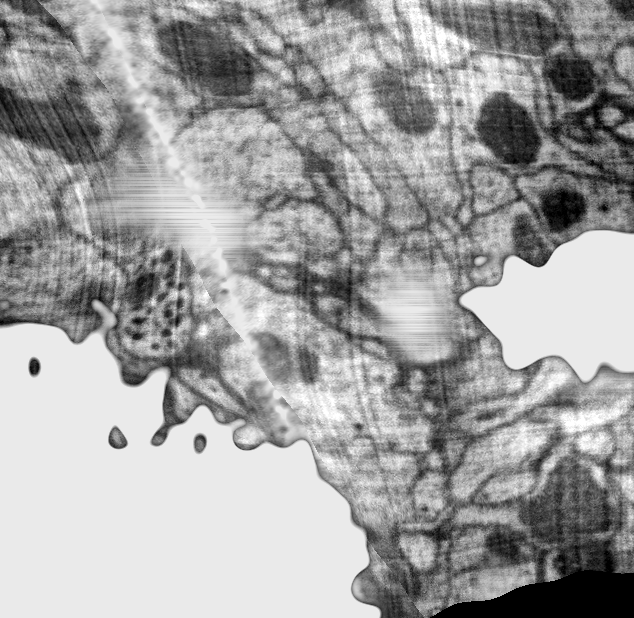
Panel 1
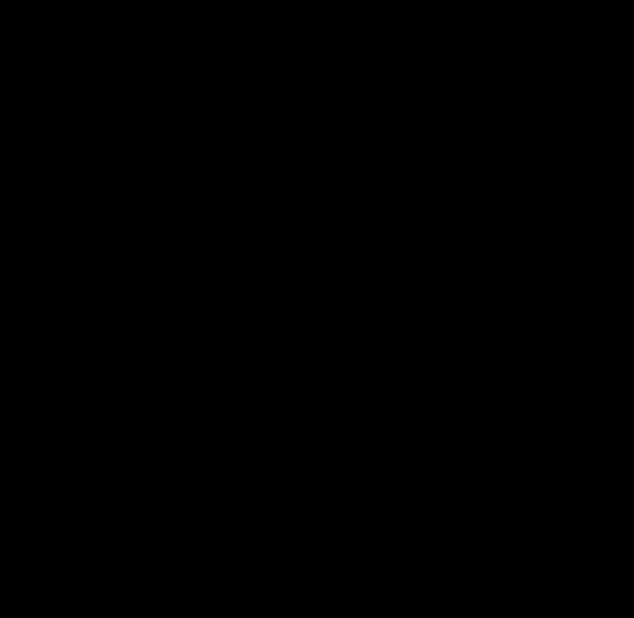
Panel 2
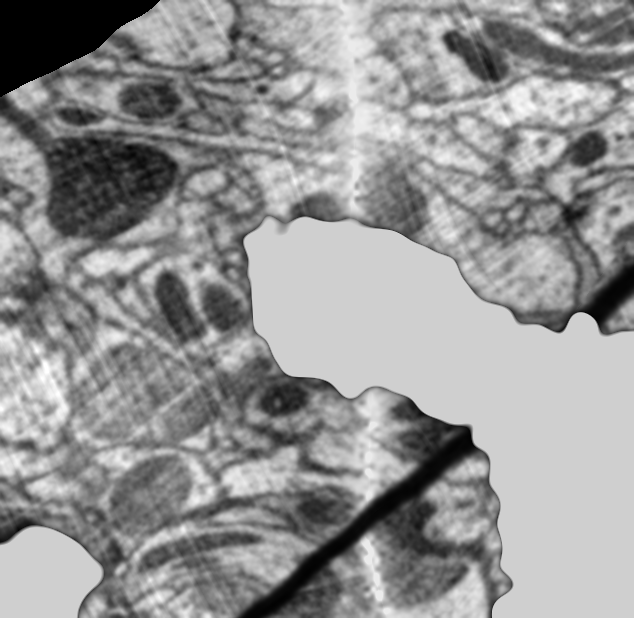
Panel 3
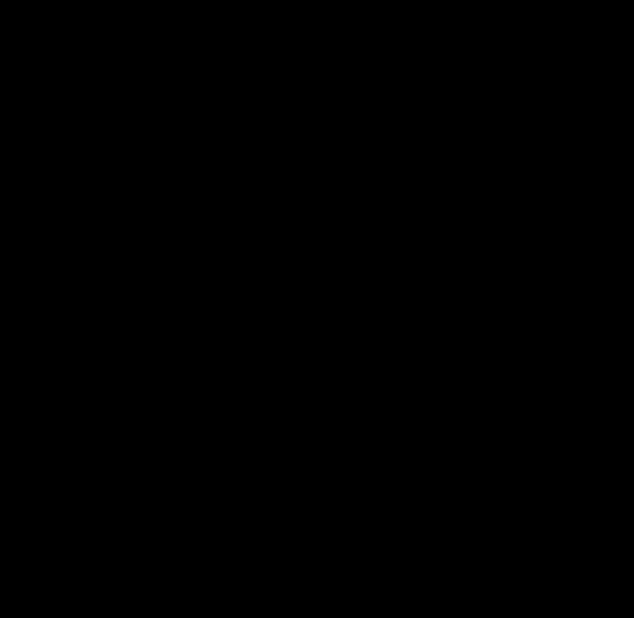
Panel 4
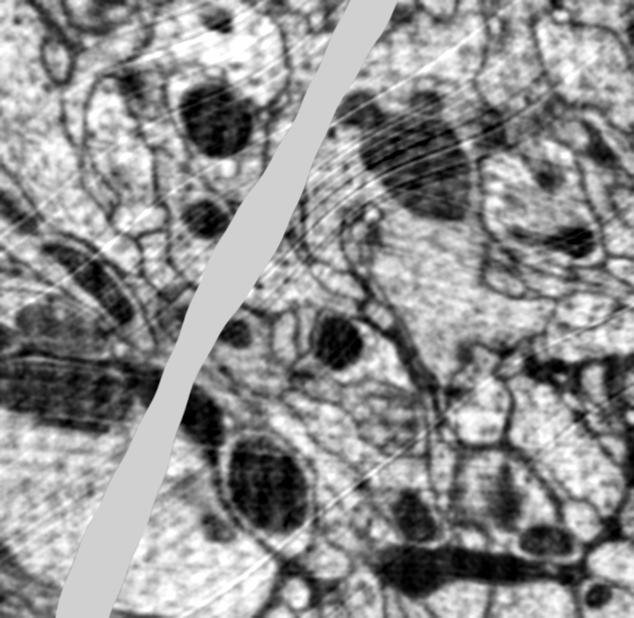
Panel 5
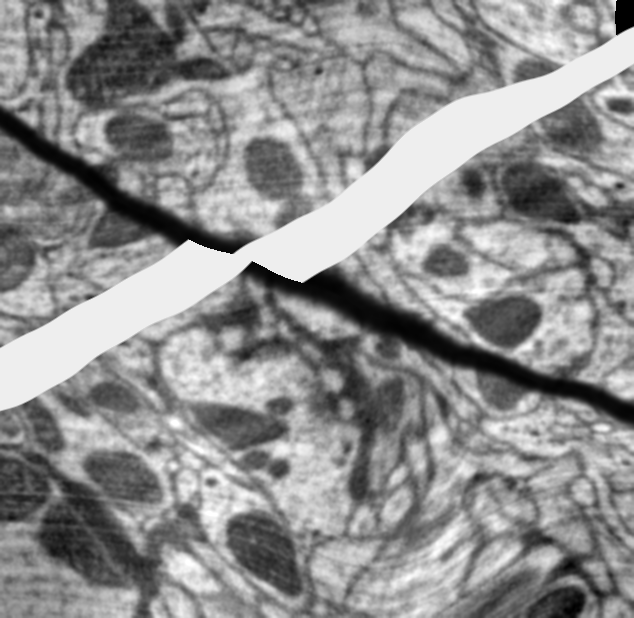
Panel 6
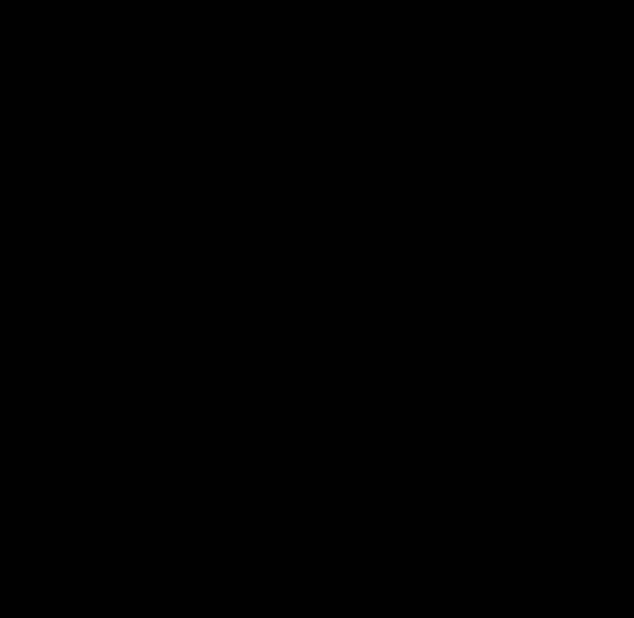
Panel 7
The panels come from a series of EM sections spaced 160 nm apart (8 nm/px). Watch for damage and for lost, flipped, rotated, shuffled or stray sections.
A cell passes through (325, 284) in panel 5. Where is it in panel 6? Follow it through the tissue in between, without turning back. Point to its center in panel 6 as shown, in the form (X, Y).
(250, 407)

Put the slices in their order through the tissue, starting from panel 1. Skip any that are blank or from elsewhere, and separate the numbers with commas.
1, 6, 3, 5

